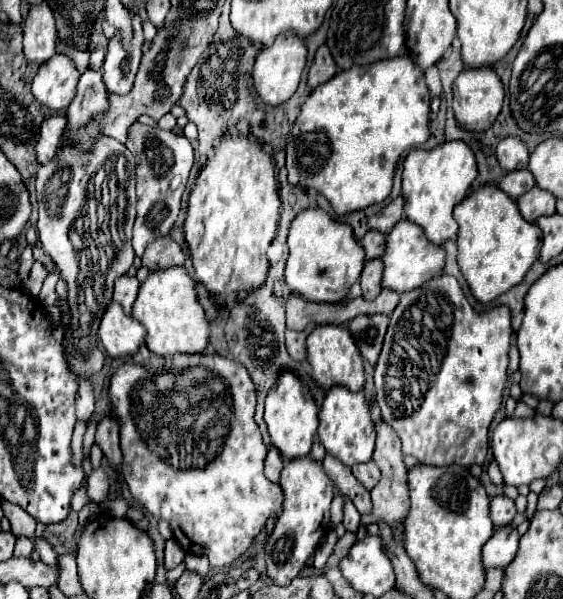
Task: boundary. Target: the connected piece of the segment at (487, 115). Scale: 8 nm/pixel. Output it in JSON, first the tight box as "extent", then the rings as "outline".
{"extent":[453,67,503,131],"outline":[[[481,67],[481,69],[463,69],[459,73],[459,79],[455,79],[455,87],[453,87],[453,113],[457,119],[457,125],[461,129],[467,131],[485,131],[489,129],[499,111],[501,111],[501,103],[503,103],[503,83],[499,79],[499,75],[491,69],[491,67]]]}

